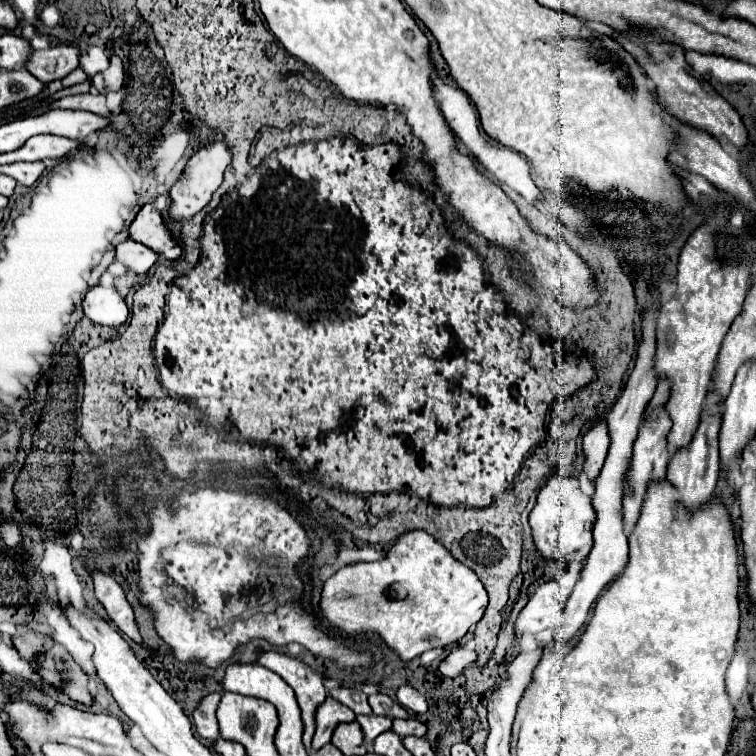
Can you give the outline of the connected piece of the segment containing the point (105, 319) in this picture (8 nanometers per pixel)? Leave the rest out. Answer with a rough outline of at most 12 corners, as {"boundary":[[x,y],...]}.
{"boundary":[[96,284],[84,314],[100,326],[120,328],[130,312],[114,286]]}

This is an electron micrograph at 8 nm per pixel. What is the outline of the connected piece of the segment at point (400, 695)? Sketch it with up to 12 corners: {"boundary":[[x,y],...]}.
{"boundary":[[400,686],[396,698],[416,714],[428,710],[426,698],[412,686]]}

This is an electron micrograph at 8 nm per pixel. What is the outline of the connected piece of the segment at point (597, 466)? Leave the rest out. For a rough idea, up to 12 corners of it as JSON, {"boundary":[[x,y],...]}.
{"boundary":[[602,416],[584,434],[586,474],[600,474],[610,434]]}

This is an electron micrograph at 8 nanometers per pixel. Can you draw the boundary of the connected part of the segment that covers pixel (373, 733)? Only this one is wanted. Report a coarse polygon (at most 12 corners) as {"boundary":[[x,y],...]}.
{"boundary":[[356,716],[366,746],[392,728],[386,716]]}

